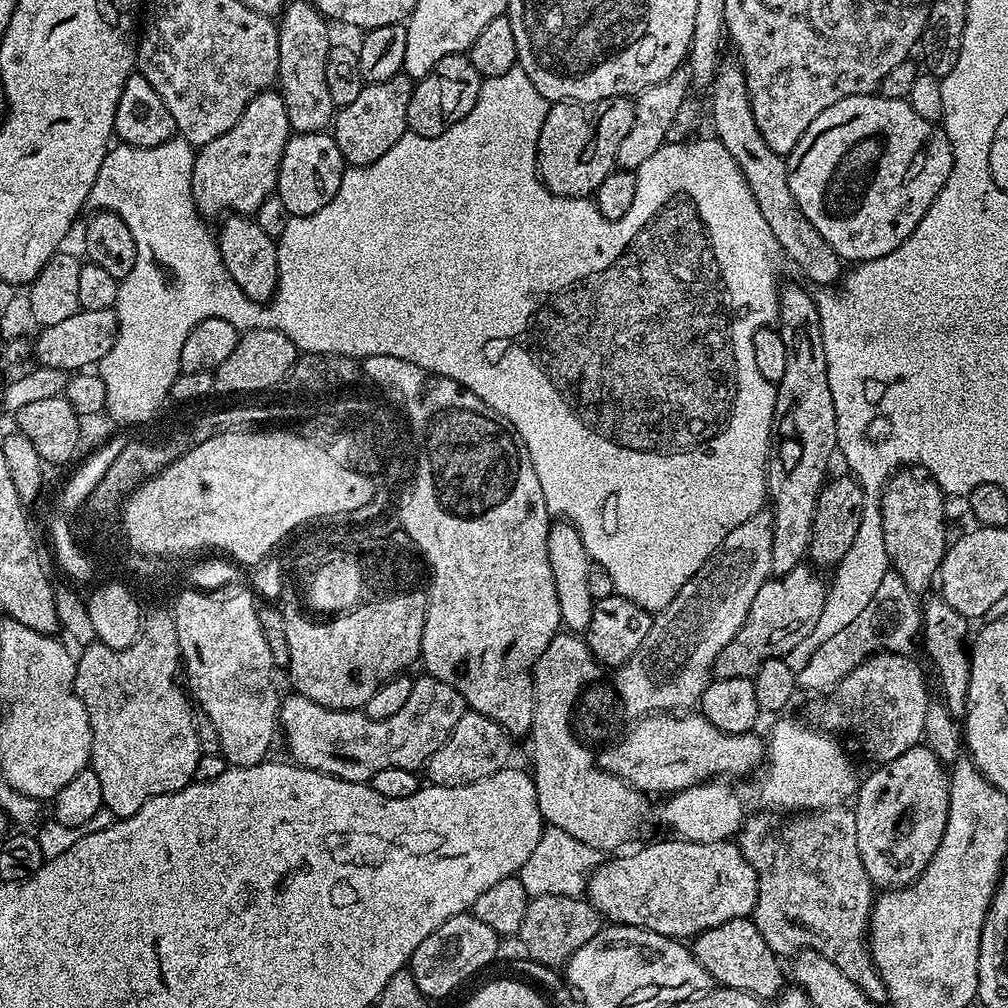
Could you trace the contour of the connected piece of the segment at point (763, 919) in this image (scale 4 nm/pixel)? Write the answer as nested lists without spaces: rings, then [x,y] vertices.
[[[851,807],[817,808],[807,812],[793,811],[785,814],[780,810],[764,810],[747,817],[741,824],[738,843],[746,862],[754,866],[758,878],[758,898],[750,919],[762,935],[771,937],[772,924],[796,924],[796,928],[809,940],[815,951],[821,952],[854,986],[877,1002],[888,999],[888,991],[868,951],[868,919],[872,916],[874,885],[862,866],[858,854],[858,826],[856,813]]]

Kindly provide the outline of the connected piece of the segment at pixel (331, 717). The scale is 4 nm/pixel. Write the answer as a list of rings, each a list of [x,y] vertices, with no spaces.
[[[427,674],[417,675],[412,682],[410,690],[410,699],[402,705],[402,710],[398,710],[398,714],[393,714],[392,717],[385,720],[375,720],[370,718],[362,710],[353,710],[351,708],[324,708],[318,702],[314,702],[310,698],[299,694],[285,695],[280,702],[280,718],[278,721],[279,731],[282,733],[282,740],[288,743],[288,752],[291,763],[299,764],[301,768],[309,768],[315,772],[325,772],[327,776],[337,776],[343,780],[349,780],[355,784],[367,784],[374,778],[374,774],[378,774],[378,770],[387,770],[389,766],[402,766],[413,770],[420,770],[428,763],[428,759],[434,754],[434,750],[438,750],[438,746],[442,746],[442,742],[446,742],[446,738],[450,738],[450,734],[454,730],[454,726],[458,726],[458,718],[462,718],[462,714],[466,711],[466,705],[462,694],[458,694],[458,690],[454,686],[450,686],[447,680],[439,680]]]

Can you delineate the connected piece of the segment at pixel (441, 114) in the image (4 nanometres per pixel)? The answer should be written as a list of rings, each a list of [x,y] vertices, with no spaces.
[[[467,55],[442,58],[442,62],[438,62],[430,74],[415,81],[408,111],[410,131],[419,136],[440,136],[450,130],[450,126],[461,123],[472,115],[474,102],[480,99],[481,83],[482,78],[478,70],[474,70]]]

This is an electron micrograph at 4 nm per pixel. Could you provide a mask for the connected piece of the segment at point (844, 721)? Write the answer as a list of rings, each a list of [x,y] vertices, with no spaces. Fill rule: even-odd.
[[[876,652],[858,666],[854,666],[854,670],[850,670],[850,674],[846,674],[846,678],[842,678],[842,682],[835,684],[821,699],[824,701],[816,712],[815,723],[829,734],[853,736],[860,743],[861,750],[870,759],[876,760],[872,762],[887,762],[898,758],[898,754],[906,754],[906,750],[921,743],[926,722],[926,706],[930,702],[924,672],[912,658],[902,652]]]

